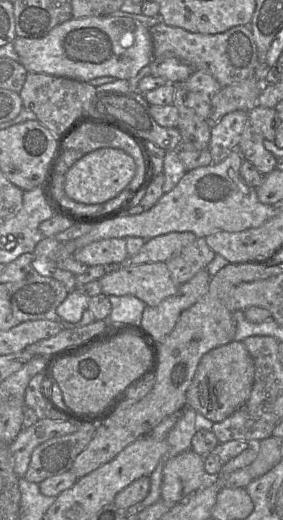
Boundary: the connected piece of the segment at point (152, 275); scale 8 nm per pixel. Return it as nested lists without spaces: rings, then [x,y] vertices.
[[[165,262],[116,267],[98,281],[106,296],[133,295],[146,306],[157,306],[174,295],[180,286],[173,282]]]

